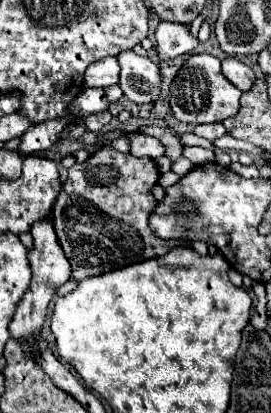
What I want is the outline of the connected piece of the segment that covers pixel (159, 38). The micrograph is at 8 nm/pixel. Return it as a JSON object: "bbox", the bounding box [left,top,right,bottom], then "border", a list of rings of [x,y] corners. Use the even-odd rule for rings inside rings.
{"bbox":[154,22,198,60],"border":[[[160,22],[154,36],[156,36],[156,50],[160,60],[178,58],[198,46],[198,40],[190,36],[190,28],[184,24]]]}

